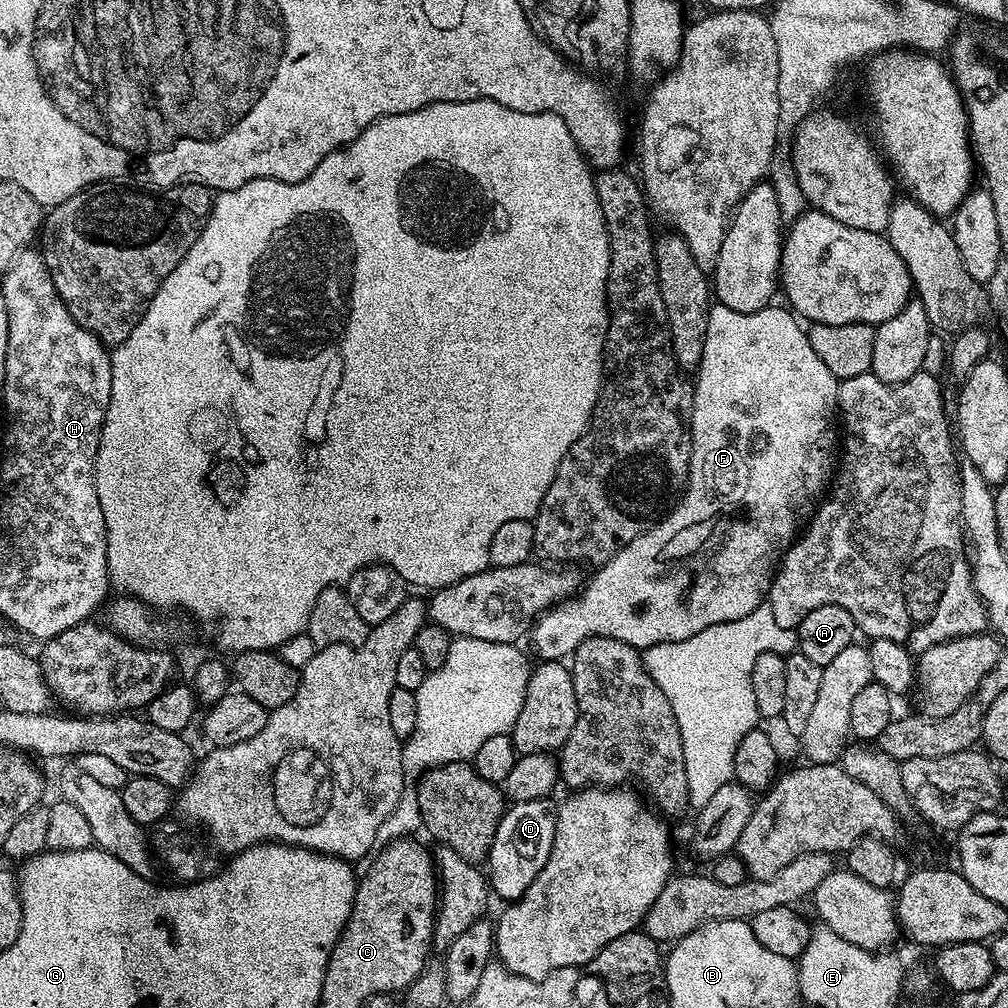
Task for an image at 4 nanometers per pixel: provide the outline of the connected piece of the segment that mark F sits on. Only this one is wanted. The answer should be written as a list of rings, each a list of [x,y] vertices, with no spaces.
[[[719,302],[713,303],[710,314],[706,318],[706,346],[702,350],[702,362],[695,373],[692,389],[692,453],[688,471],[688,488],[667,515],[657,520],[638,538],[634,538],[634,542],[618,550],[618,554],[614,554],[612,560],[599,565],[593,571],[596,573],[589,580],[587,577],[586,587],[579,593],[578,598],[565,600],[563,604],[558,604],[555,608],[543,613],[533,623],[530,641],[532,640],[533,646],[536,647],[541,661],[563,661],[575,653],[579,644],[586,642],[592,636],[618,638],[618,642],[626,642],[638,650],[666,642],[682,642],[686,638],[694,638],[694,634],[710,626],[746,618],[750,610],[765,603],[772,579],[776,577],[776,570],[780,567],[780,561],[784,559],[784,553],[796,539],[798,530],[803,529],[806,521],[813,515],[814,505],[825,495],[838,464],[840,381],[834,374],[830,374],[829,368],[822,363],[822,358],[814,354],[814,346],[810,346],[805,325],[787,307],[776,307],[769,306],[762,310],[754,310],[754,314],[738,314],[738,310],[730,310],[730,306]]]

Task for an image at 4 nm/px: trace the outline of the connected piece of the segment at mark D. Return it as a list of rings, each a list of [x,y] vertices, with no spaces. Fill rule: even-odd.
[[[545,798],[512,804],[500,819],[498,834],[494,834],[494,842],[488,851],[486,879],[491,891],[495,895],[497,892],[504,902],[520,900],[522,894],[526,894],[530,882],[538,878],[542,866],[546,866],[546,858],[550,858],[557,814],[554,804],[552,808],[552,802],[551,799]]]

